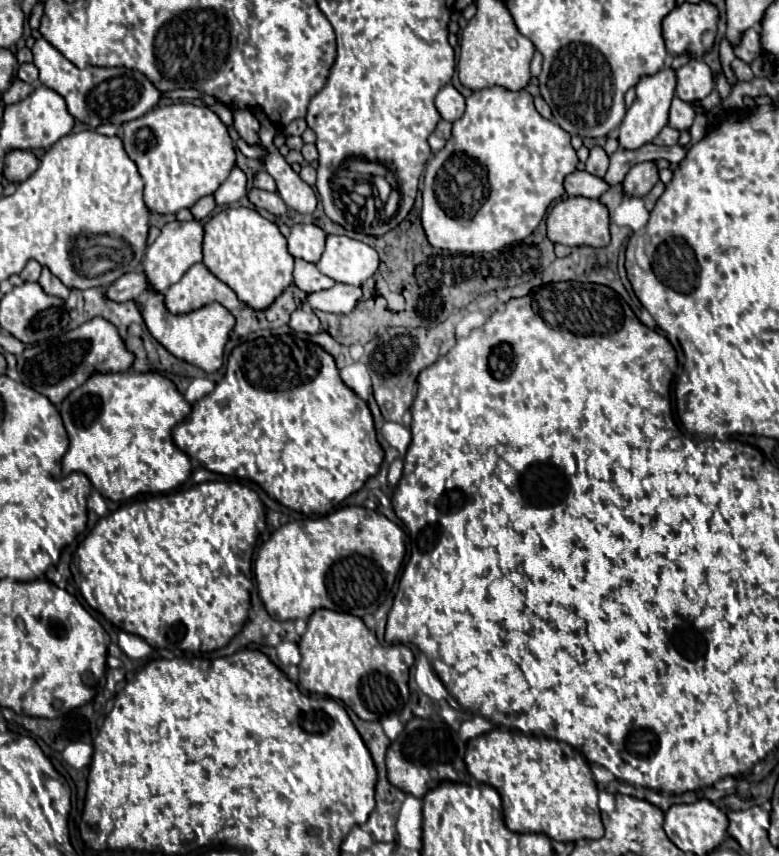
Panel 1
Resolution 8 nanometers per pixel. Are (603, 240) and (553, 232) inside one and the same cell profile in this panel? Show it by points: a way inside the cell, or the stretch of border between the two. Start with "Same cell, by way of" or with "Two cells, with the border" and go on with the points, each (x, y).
Same cell, by way of (578, 236)

